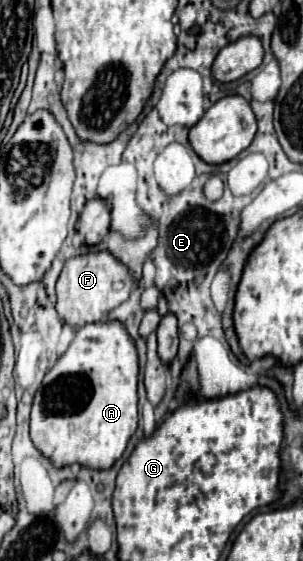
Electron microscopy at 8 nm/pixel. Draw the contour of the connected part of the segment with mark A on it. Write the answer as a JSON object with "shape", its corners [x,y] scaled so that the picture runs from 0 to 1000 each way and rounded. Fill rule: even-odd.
{"shape":[[[389,574],[271,581],[211,635],[145,670],[139,692],[112,706],[99,738],[99,781],[112,799],[185,834],[271,827],[304,838],[356,838],[409,809],[422,784],[455,763],[455,631]]]}

